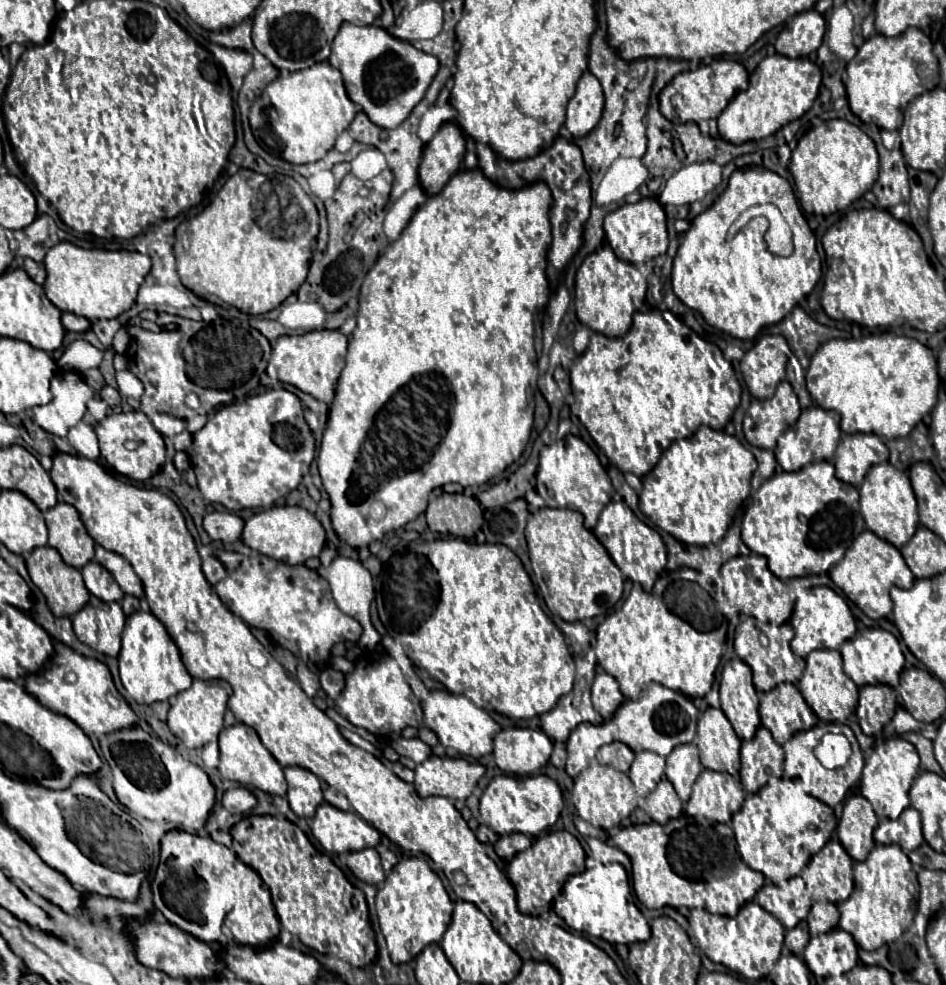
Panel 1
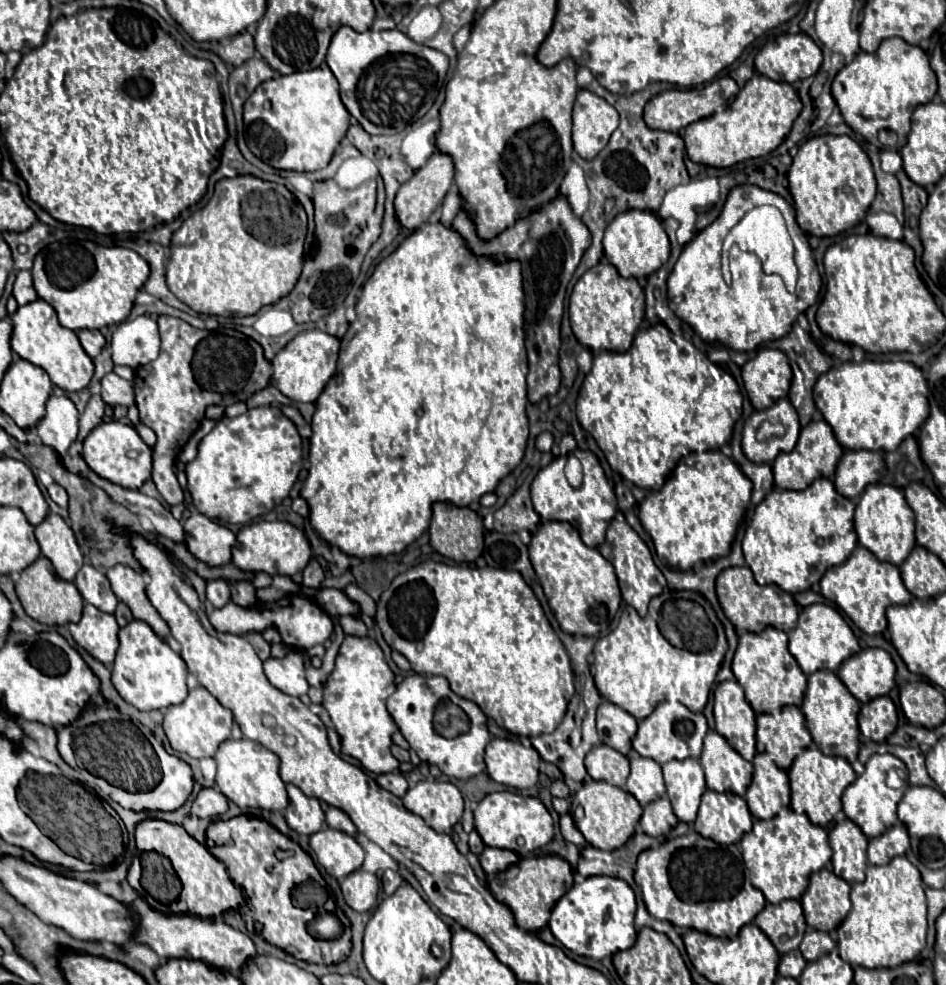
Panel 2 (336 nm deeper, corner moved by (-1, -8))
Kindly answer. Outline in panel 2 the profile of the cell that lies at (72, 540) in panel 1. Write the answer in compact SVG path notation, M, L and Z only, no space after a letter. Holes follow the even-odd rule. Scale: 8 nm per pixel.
M49 513L45 521L35 527L35 537L41 545L41 553L53 563L57 575L65 581L73 581L83 565L83 555L71 527L67 527L59 515Z

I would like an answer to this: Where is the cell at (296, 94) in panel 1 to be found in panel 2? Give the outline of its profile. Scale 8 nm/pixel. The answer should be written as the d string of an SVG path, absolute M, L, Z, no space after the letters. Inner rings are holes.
M327 65L311 69L311 71L297 71L291 75L281 75L269 79L253 91L253 95L245 101L245 139L247 147L255 157L275 169L291 169L291 171L317 171L327 167L333 157L333 151L341 143L349 127L349 111L341 103L339 97L339 83Z

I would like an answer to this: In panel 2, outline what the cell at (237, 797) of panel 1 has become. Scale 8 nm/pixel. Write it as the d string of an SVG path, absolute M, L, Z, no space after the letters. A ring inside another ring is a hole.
M205 787L197 793L197 797L191 803L191 813L197 817L217 817L227 811L227 799L217 791L215 787Z

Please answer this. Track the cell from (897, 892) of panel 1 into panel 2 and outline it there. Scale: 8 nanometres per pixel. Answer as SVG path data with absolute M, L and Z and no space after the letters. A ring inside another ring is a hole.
M895 857L889 865L867 867L867 879L851 885L851 911L837 929L841 959L867 969L899 967L917 959L925 947L927 901L921 873L907 857Z

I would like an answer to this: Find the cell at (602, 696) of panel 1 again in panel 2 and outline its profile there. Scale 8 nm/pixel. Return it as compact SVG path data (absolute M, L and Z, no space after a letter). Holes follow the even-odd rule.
M603 701L597 709L597 731L605 745L627 755L631 751L631 739L637 733L637 721L621 707Z

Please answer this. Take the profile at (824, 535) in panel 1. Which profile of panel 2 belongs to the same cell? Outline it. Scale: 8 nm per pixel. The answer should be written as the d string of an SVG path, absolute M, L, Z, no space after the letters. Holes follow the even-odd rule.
M825 477L815 479L803 491L771 491L757 505L743 539L745 561L757 583L773 583L791 595L811 589L829 567L841 565L857 547L853 511L853 501L839 495Z

